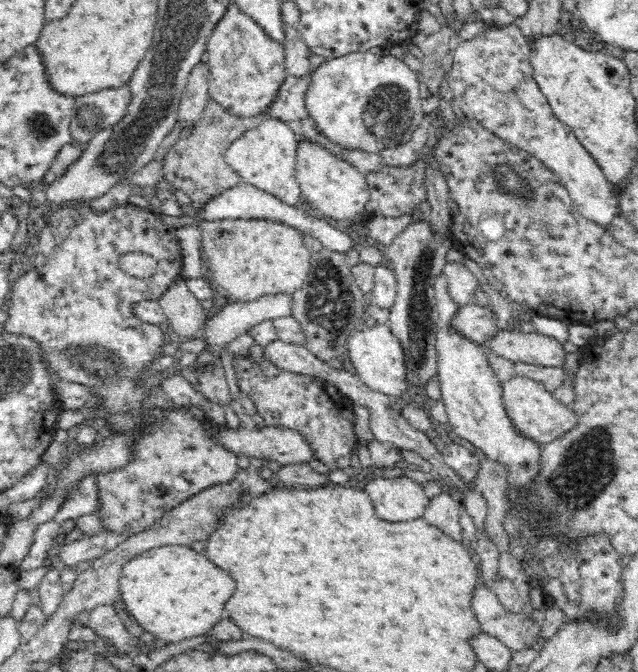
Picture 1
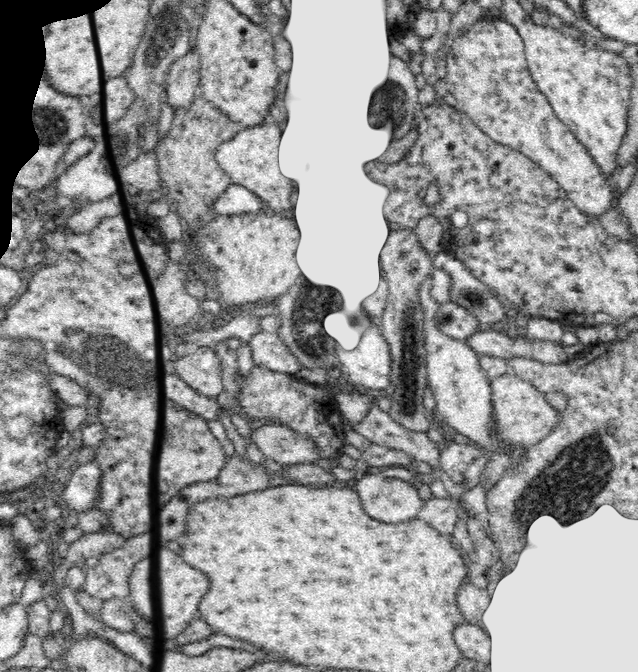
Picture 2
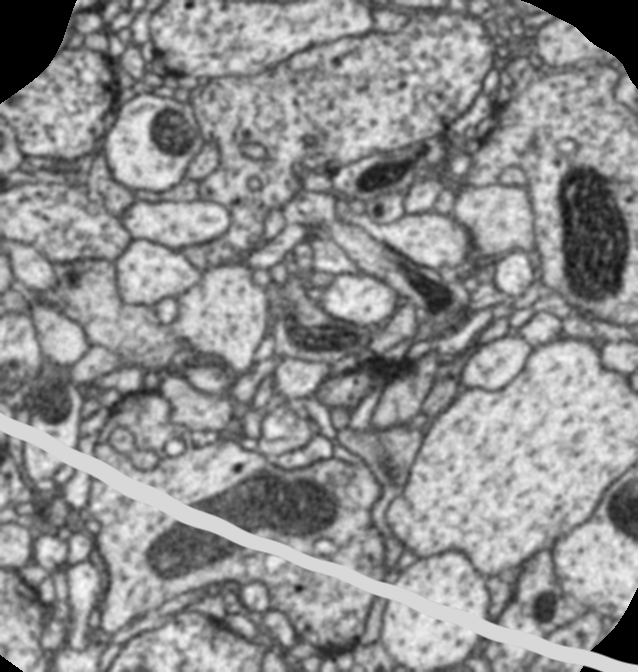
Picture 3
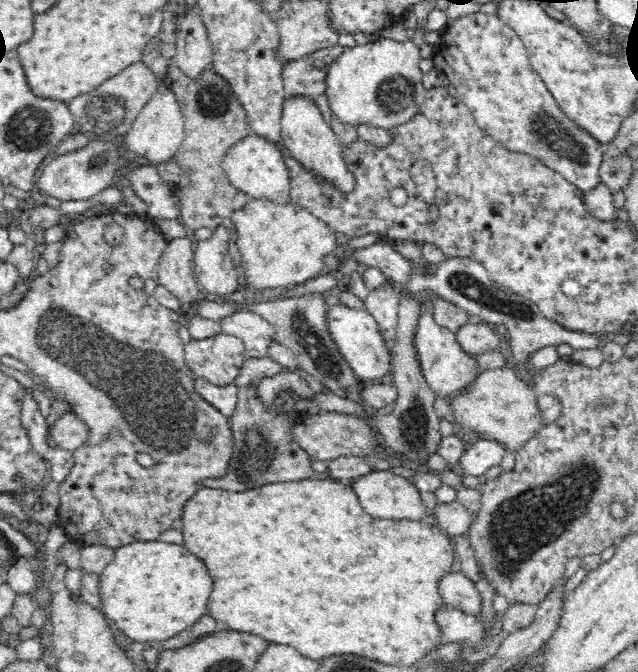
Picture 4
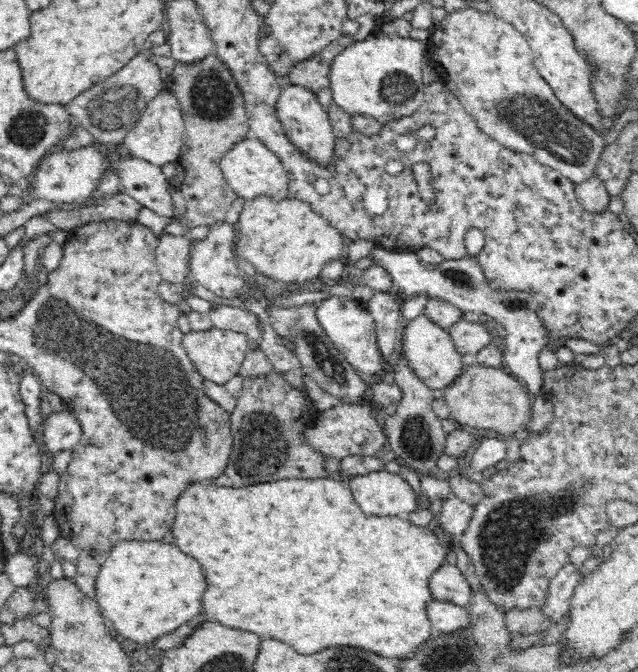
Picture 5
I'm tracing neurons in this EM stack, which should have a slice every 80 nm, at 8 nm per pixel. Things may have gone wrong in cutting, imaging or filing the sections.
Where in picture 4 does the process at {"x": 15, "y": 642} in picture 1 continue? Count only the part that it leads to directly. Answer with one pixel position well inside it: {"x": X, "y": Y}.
{"x": 0, "y": 605}

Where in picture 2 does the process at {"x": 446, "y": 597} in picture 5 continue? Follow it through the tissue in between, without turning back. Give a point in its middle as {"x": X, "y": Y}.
{"x": 476, "y": 606}

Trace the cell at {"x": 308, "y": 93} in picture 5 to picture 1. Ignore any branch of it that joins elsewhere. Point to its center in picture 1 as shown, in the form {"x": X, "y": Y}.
{"x": 341, "y": 192}

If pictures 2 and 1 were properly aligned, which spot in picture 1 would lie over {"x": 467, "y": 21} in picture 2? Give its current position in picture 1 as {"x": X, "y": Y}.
{"x": 470, "y": 21}

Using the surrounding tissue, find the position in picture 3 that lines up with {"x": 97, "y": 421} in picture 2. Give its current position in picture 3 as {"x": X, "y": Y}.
{"x": 250, "y": 584}

